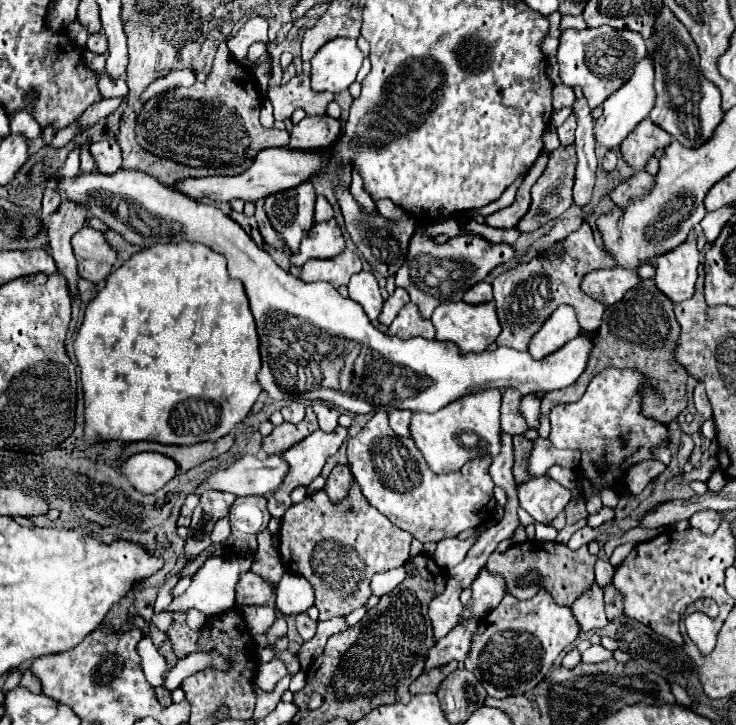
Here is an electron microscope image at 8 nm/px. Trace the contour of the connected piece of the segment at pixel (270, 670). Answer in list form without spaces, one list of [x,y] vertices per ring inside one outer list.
[[[272,660],[268,664],[262,664],[260,676],[256,678],[256,686],[264,692],[272,692],[276,682],[286,674],[286,666],[280,660]]]

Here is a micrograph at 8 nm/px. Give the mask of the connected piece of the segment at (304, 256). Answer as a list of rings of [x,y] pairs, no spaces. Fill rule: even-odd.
[[[336,220],[320,222],[310,228],[310,232],[304,236],[298,254],[290,256],[290,266],[304,266],[312,258],[332,258],[340,254],[346,248],[342,232],[336,224]]]

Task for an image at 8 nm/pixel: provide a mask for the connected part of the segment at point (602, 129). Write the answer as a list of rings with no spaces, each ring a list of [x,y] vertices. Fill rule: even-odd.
[[[644,58],[640,60],[640,64],[636,64],[636,72],[632,74],[632,78],[628,80],[628,84],[624,84],[622,88],[618,88],[612,96],[608,96],[602,104],[602,116],[594,120],[594,138],[600,146],[604,148],[616,148],[626,136],[628,132],[632,132],[632,128],[636,128],[636,124],[648,116],[648,112],[652,110],[654,104],[654,68],[652,68],[652,58]]]

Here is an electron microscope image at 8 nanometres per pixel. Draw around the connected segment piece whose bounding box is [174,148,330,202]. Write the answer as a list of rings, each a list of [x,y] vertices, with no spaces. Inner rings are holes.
[[[266,148],[264,152],[260,152],[254,158],[254,164],[238,174],[238,176],[216,176],[216,178],[186,178],[174,184],[174,188],[178,192],[182,192],[184,196],[190,196],[194,200],[202,200],[202,198],[210,198],[214,202],[230,202],[234,198],[240,198],[244,202],[254,202],[260,198],[266,198],[270,194],[276,194],[280,190],[288,190],[288,188],[296,188],[298,184],[306,182],[310,174],[316,174],[318,170],[324,168],[326,160],[330,160],[330,152],[324,152],[324,156],[320,156],[320,152],[292,152],[288,148]]]

